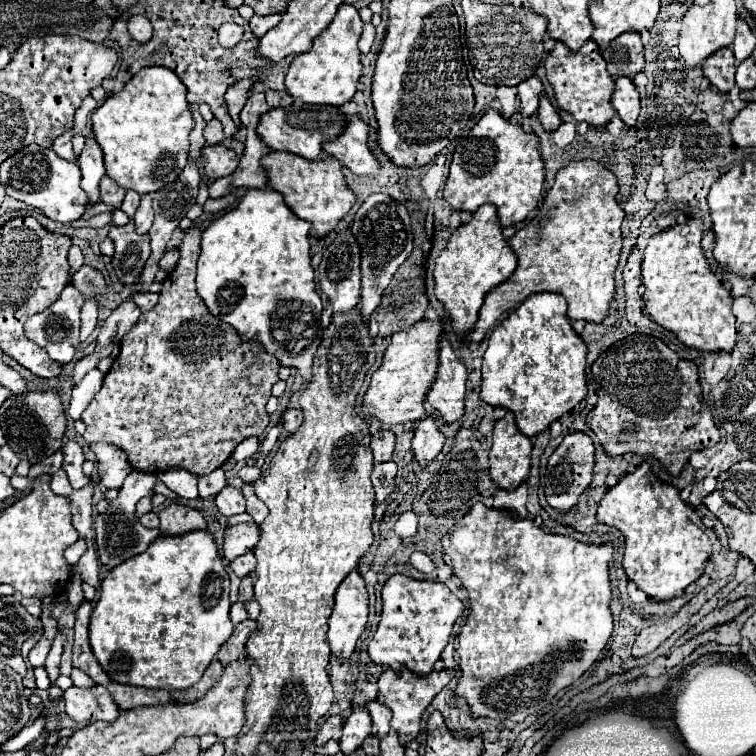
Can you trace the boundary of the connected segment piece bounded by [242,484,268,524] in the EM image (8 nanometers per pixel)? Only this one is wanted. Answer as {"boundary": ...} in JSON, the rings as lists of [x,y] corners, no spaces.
{"boundary":[[[244,484],[244,486],[242,486],[242,494],[244,494],[244,498],[246,498],[246,512],[254,518],[256,524],[262,524],[264,518],[266,518],[266,514],[268,514],[266,504],[254,494],[254,490],[252,490],[250,484]]]}

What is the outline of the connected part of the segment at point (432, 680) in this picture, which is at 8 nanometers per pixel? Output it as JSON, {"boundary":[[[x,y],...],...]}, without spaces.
{"boundary":[[[392,668],[384,670],[378,680],[378,692],[384,700],[384,704],[392,710],[392,728],[398,732],[398,738],[402,744],[412,742],[420,732],[420,720],[432,698],[454,678],[452,668],[444,668],[440,672],[432,670],[430,674],[414,674],[408,668],[402,668],[402,672],[394,672]]]}

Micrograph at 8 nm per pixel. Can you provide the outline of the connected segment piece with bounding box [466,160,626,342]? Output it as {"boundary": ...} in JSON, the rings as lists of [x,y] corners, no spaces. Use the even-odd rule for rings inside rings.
{"boundary":[[[580,160],[580,162],[570,162],[562,166],[556,172],[554,186],[548,190],[546,198],[558,202],[560,206],[546,210],[544,204],[540,202],[538,210],[534,216],[526,222],[524,228],[520,228],[512,238],[510,238],[510,248],[518,256],[518,268],[516,272],[496,286],[484,300],[484,306],[480,308],[480,318],[474,326],[474,330],[466,336],[466,340],[480,342],[486,338],[488,330],[492,324],[506,314],[508,310],[514,310],[520,306],[520,302],[534,294],[534,292],[558,292],[568,300],[568,318],[570,320],[586,320],[586,322],[602,322],[608,314],[608,306],[614,298],[614,272],[618,264],[618,256],[622,250],[622,234],[620,234],[620,224],[624,220],[624,210],[620,208],[618,200],[618,182],[616,176],[604,168],[602,164],[594,160]]]}

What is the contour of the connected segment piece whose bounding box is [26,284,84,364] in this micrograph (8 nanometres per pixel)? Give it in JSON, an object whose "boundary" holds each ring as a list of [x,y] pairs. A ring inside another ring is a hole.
{"boundary":[[[68,284],[62,290],[60,298],[50,308],[46,308],[46,312],[38,312],[28,320],[26,336],[30,340],[34,340],[40,348],[44,348],[52,360],[56,360],[60,364],[70,362],[74,358],[74,354],[78,352],[78,346],[80,346],[78,330],[80,330],[80,308],[82,308],[82,304],[84,304],[82,294],[72,284]]]}

